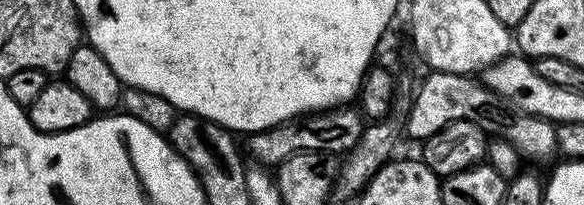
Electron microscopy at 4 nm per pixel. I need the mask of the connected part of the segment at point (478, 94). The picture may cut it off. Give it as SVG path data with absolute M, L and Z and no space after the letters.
M451 72L426 73L425 83L418 85L415 90L413 107L409 110L407 127L409 134L418 140L437 134L447 124L459 120L471 120L485 130L486 135L497 140L504 140L521 153L522 159L533 162L545 162L552 154L558 153L557 126L539 115L529 115L514 102L495 93L492 88L485 86L482 79L468 74L452 74Z

